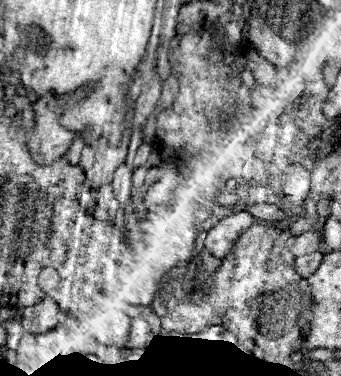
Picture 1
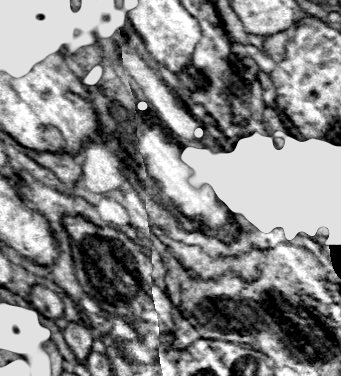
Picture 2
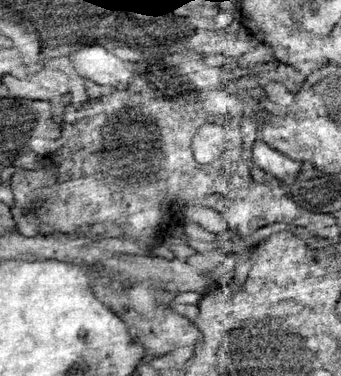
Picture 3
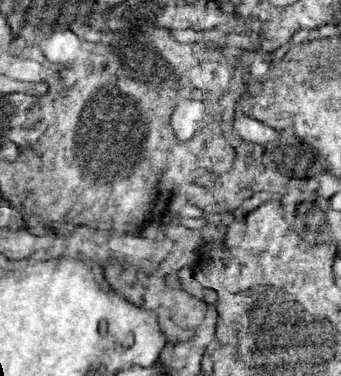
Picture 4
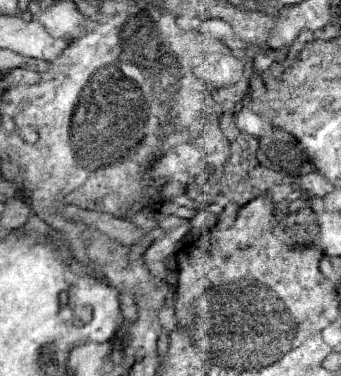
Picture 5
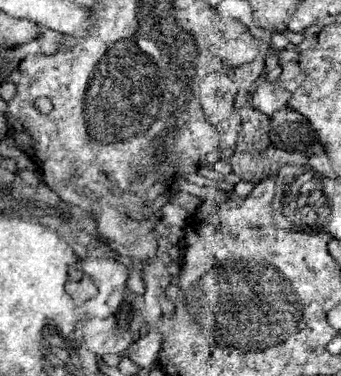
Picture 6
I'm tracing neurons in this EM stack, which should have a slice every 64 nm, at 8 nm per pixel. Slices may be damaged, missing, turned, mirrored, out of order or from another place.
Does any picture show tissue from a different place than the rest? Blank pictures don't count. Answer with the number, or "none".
2

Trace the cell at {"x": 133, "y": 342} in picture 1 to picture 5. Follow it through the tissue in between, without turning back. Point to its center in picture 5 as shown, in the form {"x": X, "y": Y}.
{"x": 314, "y": 182}

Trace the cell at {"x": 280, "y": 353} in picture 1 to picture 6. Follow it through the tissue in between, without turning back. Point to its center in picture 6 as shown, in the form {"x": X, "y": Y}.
{"x": 340, "y": 93}

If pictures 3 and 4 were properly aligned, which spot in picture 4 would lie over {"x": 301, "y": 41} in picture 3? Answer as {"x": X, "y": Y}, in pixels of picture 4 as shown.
{"x": 271, "y": 9}

